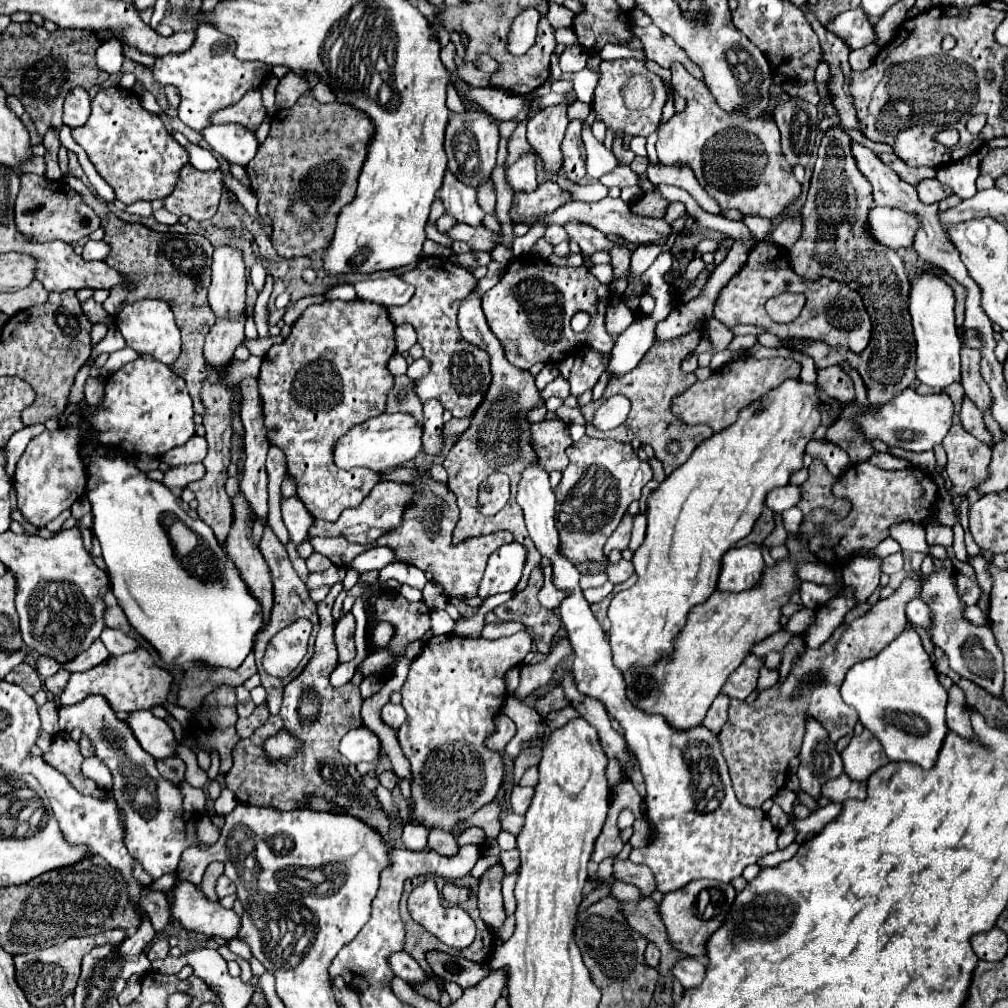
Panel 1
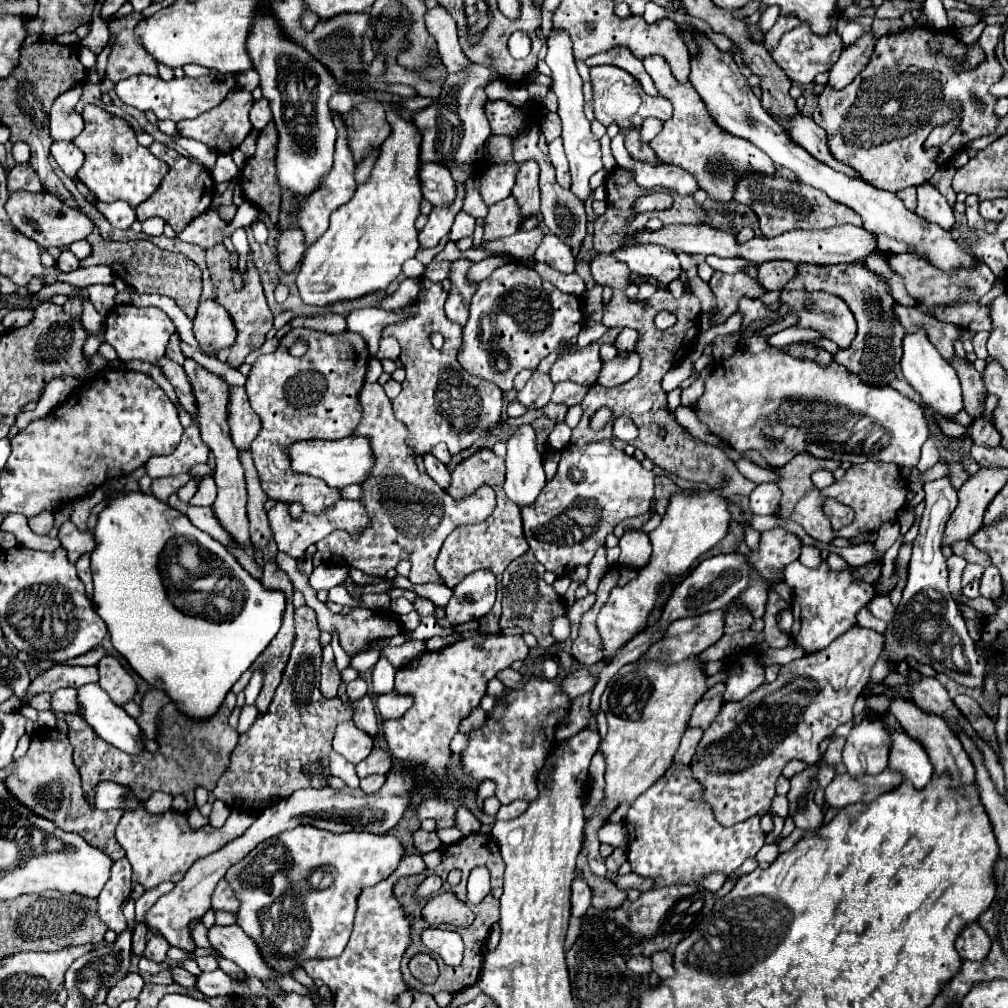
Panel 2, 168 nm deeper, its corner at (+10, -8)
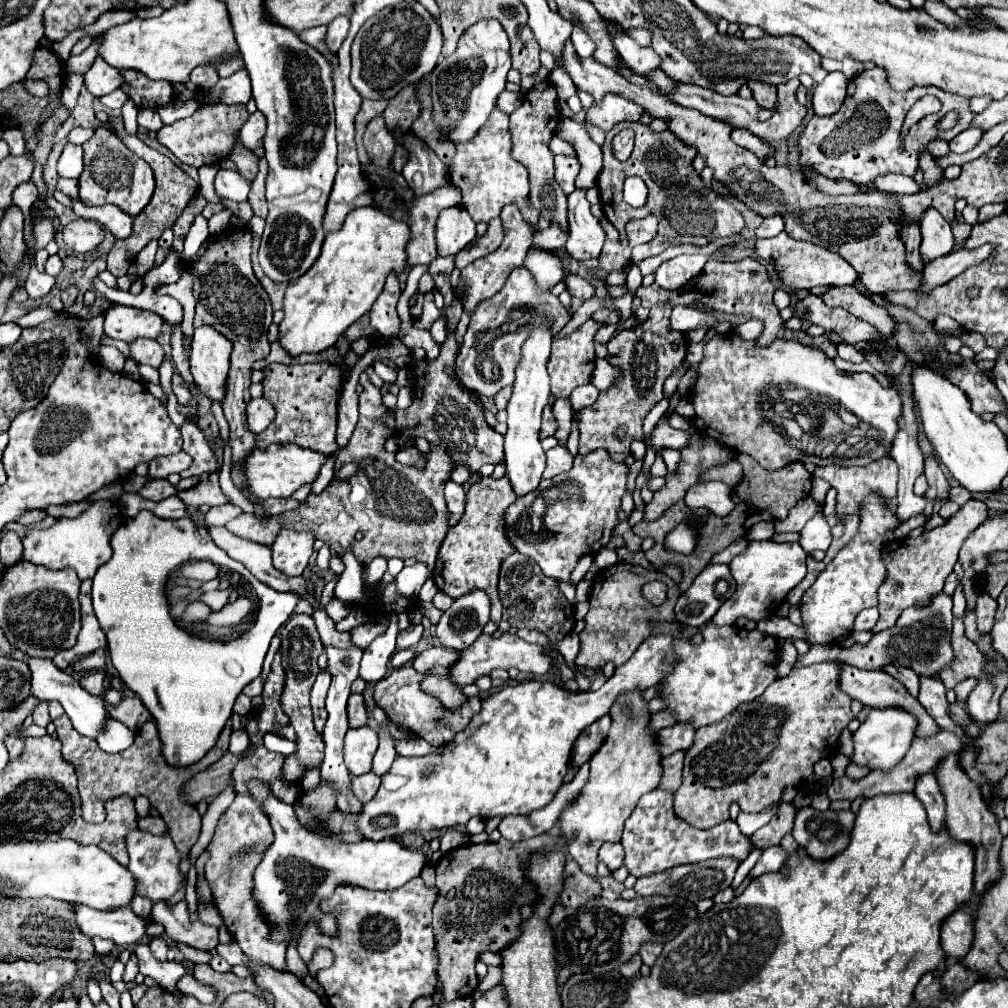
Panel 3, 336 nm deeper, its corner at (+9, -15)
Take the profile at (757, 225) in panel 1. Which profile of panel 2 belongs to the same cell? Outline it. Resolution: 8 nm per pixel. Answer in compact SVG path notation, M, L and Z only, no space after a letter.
M623 135L611 139L611 151L619 167L627 169L637 185L645 191L663 187L677 195L691 195L691 191L697 191L697 181L691 179L691 175L685 169L679 169L677 165L653 165L647 161L633 159L629 151L623 145Z

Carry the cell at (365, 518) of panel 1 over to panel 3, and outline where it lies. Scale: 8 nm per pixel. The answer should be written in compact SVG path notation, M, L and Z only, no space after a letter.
M284 530L272 544L274 568L286 576L302 576L312 554L314 536L310 532Z

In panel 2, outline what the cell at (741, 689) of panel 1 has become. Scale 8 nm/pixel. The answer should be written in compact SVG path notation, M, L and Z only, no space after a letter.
M719 681L715 683L705 695L703 699L695 705L693 713L691 713L691 719L689 719L689 727L703 727L707 729L707 725L721 713L721 707L723 707L723 693L725 693L725 683Z

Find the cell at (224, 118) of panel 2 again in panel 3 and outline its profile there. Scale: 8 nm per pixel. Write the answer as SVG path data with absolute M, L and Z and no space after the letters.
M202 104L190 118L178 120L170 126L162 126L158 130L158 142L166 146L182 164L200 168L202 164L218 164L228 158L228 152L232 152L236 134L240 126L248 120L248 112L244 104Z

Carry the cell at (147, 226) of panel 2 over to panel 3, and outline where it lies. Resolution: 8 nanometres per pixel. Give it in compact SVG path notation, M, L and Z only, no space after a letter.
M152 240L152 242L138 254L138 258L136 258L136 262L130 266L128 274L130 274L130 276L144 276L144 274L152 268L152 264L154 264L156 248L158 248L158 240Z

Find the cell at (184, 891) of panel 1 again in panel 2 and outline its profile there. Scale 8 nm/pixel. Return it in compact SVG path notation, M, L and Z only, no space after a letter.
M213 925L207 931L207 939L213 949L217 949L225 959L235 961L249 977L257 977L267 985L267 979L275 975L265 961L259 957L259 949L255 949L255 941L247 937L239 925Z

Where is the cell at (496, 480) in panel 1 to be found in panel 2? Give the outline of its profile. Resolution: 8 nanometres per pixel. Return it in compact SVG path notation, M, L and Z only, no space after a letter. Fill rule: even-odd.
M365 385L359 397L363 405L363 419L355 435L371 437L375 449L375 473L363 483L361 501L371 513L371 529L359 539L351 541L347 533L335 531L317 543L321 561L325 565L347 565L361 569L369 575L385 577L389 569L395 569L401 561L411 563L411 583L439 583L445 581L435 571L435 557L441 549L445 537L459 525L483 523L495 509L495 491L487 485L477 489L467 499L453 499L445 493L429 475L417 471L413 459L413 449L407 445L409 429L393 417L391 401L385 395L383 385ZM481 499L481 505L479 505Z

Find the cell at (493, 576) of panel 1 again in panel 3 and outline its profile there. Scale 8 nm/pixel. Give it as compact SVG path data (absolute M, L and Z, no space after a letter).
M470 592L468 596L456 598L456 602L442 614L434 628L434 636L444 648L464 650L480 634L490 614L490 600L484 592Z

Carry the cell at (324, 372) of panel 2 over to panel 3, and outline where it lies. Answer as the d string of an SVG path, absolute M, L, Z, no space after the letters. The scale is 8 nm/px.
M270 364L264 370L264 398L276 408L272 424L258 434L256 446L266 448L268 444L298 444L322 454L334 454L336 444L336 418L338 398L342 390L340 368L332 364Z

